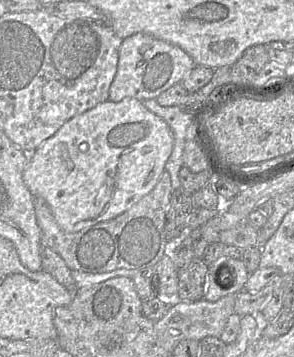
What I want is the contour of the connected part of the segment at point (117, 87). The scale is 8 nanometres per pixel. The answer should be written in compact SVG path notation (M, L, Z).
M143 33L122 40L116 75L110 85L109 100L119 102L126 97L144 101L156 99L176 83L181 83L195 67L193 59L180 47Z

